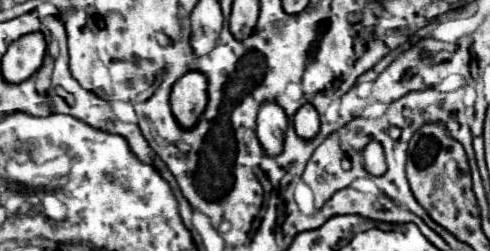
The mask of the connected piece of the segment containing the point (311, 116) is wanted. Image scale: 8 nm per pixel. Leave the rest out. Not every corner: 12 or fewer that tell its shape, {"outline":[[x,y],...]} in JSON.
{"outline":[[300,107],[292,119],[298,137],[314,139],[320,129],[316,109]]}

